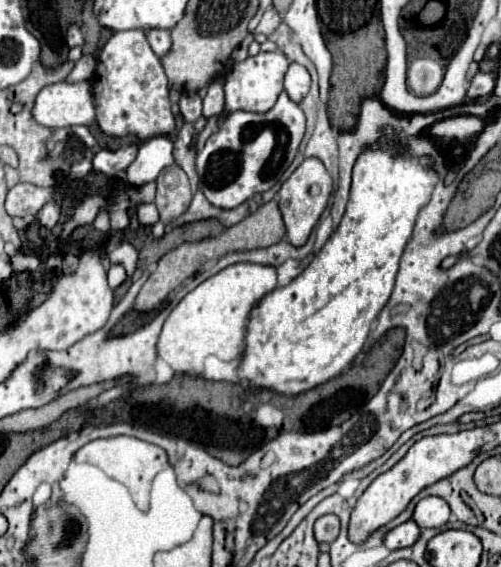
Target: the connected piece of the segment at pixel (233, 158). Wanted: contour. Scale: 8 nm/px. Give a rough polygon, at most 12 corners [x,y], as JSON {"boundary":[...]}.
{"boundary":[[286,92],[268,112],[226,112],[198,152],[204,196],[234,208],[282,178],[306,116]]}

